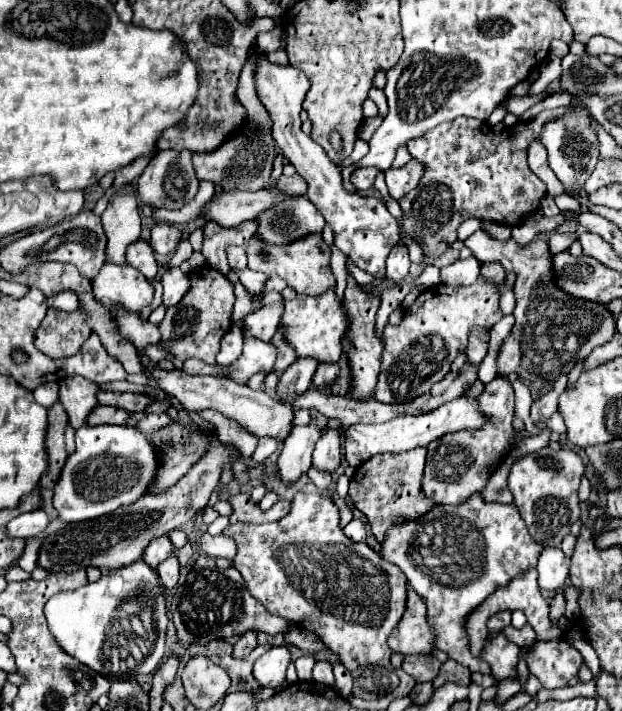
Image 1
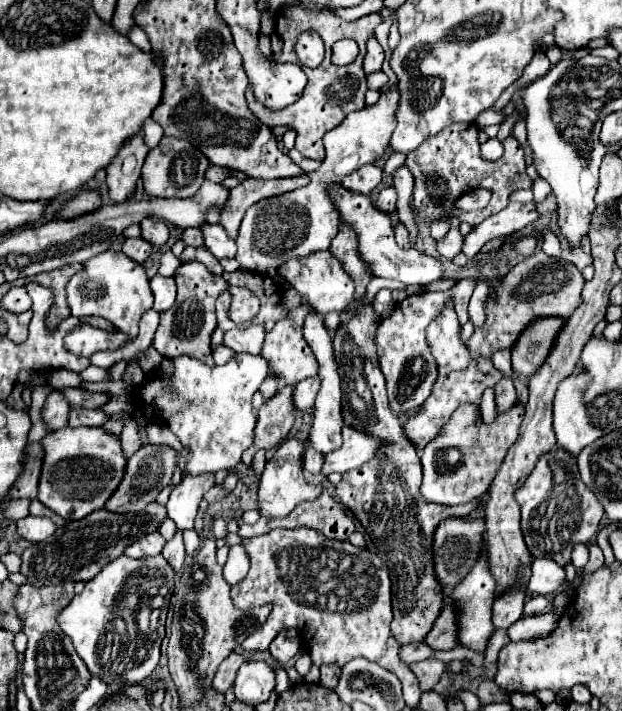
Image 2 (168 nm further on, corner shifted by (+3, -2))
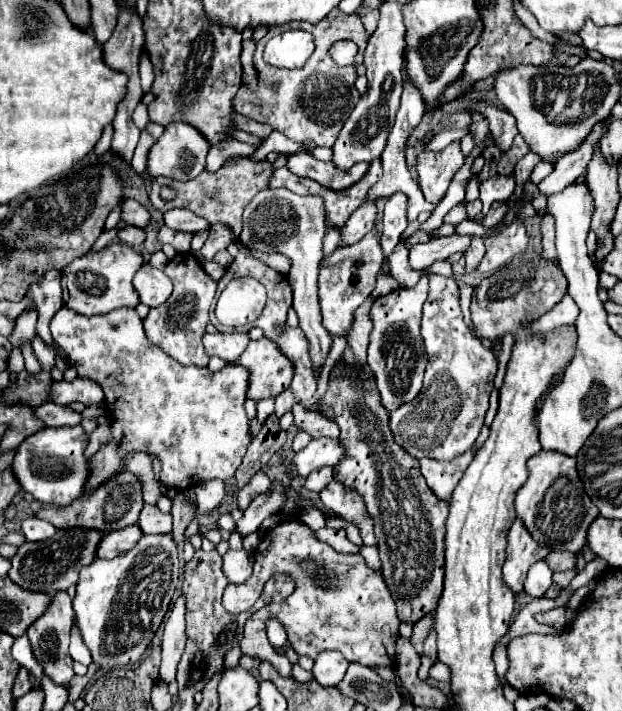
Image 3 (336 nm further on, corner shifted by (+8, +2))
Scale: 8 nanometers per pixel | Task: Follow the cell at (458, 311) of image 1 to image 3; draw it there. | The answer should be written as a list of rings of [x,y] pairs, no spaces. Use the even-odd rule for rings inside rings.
[[[425,275],[414,287],[400,287],[384,297],[376,297],[370,309],[372,331],[370,331],[370,347],[368,347],[368,367],[376,377],[376,385],[380,391],[382,405],[392,411],[402,403],[412,401],[422,389],[422,375],[426,369],[426,353],[424,343],[420,339],[420,319],[422,305],[428,297],[429,284]]]

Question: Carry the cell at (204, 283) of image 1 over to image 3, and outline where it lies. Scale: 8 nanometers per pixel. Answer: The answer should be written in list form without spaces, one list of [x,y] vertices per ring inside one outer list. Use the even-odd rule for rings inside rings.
[[[178,253],[166,267],[164,273],[170,277],[174,283],[174,293],[170,299],[156,307],[150,309],[150,313],[144,319],[144,329],[148,339],[158,345],[164,353],[180,361],[182,365],[196,365],[196,367],[206,367],[208,357],[204,357],[204,345],[202,345],[202,335],[206,333],[208,325],[208,309],[216,293],[216,283],[212,277],[202,269],[202,265],[196,261],[192,253]]]

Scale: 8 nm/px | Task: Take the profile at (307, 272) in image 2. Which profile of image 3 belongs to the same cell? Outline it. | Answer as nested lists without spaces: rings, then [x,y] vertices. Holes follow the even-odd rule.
[[[374,227],[368,231],[360,243],[348,247],[348,249],[336,249],[328,259],[320,263],[320,313],[322,313],[322,325],[324,329],[334,337],[344,337],[352,329],[354,311],[364,303],[366,297],[372,295],[376,287],[376,275],[384,263],[384,251],[380,247],[380,235]]]

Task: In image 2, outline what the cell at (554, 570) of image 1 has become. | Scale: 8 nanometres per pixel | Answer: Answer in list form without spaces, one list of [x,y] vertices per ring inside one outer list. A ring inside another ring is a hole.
[[[545,557],[535,559],[531,567],[533,575],[529,579],[529,591],[535,595],[553,595],[559,591],[565,583],[565,571],[555,561],[549,561]]]

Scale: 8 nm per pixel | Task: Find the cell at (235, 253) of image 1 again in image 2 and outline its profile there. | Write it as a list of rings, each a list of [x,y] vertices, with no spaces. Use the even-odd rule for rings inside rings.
[[[215,223],[215,225],[203,225],[201,227],[203,233],[205,233],[205,245],[207,249],[221,261],[221,259],[233,259],[235,257],[235,251],[237,251],[237,245],[235,245],[235,239],[231,239],[223,225],[221,223]]]

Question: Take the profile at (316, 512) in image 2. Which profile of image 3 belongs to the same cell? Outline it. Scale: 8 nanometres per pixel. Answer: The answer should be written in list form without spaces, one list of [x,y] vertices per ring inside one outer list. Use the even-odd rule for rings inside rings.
[[[324,527],[320,531],[316,531],[316,537],[324,543],[328,543],[332,549],[336,549],[338,553],[358,553],[360,547],[356,547],[348,537],[344,529],[330,529]]]

